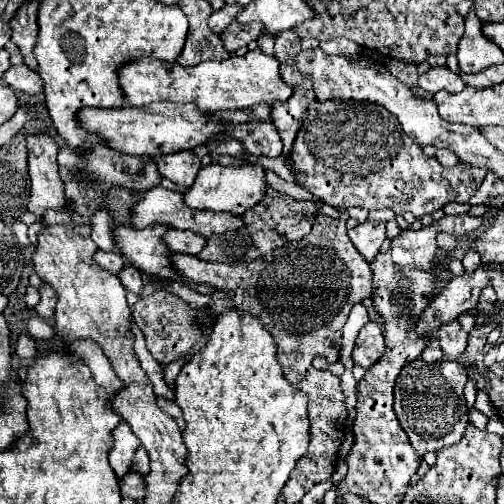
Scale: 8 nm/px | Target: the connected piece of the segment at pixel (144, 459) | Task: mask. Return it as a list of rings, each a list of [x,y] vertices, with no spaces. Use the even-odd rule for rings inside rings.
[[[138,448],[136,450],[136,454],[134,454],[134,458],[132,458],[132,466],[130,466],[130,470],[132,472],[138,472],[138,474],[142,474],[142,476],[146,476],[148,474],[148,454],[146,454],[146,450],[144,448]]]

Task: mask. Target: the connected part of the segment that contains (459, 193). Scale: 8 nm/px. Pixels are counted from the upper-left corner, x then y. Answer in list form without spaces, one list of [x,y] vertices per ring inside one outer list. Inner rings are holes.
[[[312,102],[308,108],[308,118],[304,120],[294,148],[292,166],[298,170],[296,180],[324,204],[336,208],[360,206],[366,210],[392,208],[398,216],[412,212],[416,218],[440,210],[448,202],[466,202],[482,184],[486,170],[480,166],[470,166],[458,162],[452,168],[444,168],[436,158],[428,158],[422,146],[410,136],[404,136],[396,118],[382,106],[376,104],[344,104],[344,102]]]

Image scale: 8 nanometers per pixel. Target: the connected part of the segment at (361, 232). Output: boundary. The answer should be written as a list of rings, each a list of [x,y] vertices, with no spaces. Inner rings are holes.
[[[362,222],[356,228],[348,230],[348,236],[356,250],[366,258],[366,262],[372,262],[378,254],[382,242],[386,240],[386,224],[384,222]]]

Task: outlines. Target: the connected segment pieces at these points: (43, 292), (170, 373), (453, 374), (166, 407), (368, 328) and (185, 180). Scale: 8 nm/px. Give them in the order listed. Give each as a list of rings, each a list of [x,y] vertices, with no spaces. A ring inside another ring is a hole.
[[[44,284],[40,288],[40,304],[36,306],[36,312],[44,320],[52,320],[54,318],[54,310],[56,310],[56,292],[52,292],[52,288],[48,284]]]
[[[176,360],[176,362],[172,362],[172,364],[168,364],[168,366],[164,368],[164,380],[166,380],[168,386],[174,386],[174,380],[176,380],[176,376],[180,374],[182,364],[184,364],[184,360]]]
[[[416,358],[398,374],[394,386],[394,412],[420,458],[424,452],[436,452],[464,436],[464,428],[468,426],[468,408],[464,400],[466,380],[466,368],[456,360],[426,364],[422,358]]]
[[[158,396],[158,398],[156,398],[156,404],[158,404],[158,408],[160,408],[162,412],[166,412],[168,416],[172,416],[180,428],[184,428],[184,418],[182,418],[182,412],[180,412],[180,408],[178,408],[178,404],[176,404],[174,400],[168,400],[168,398]]]
[[[370,320],[358,334],[356,346],[352,352],[352,358],[362,368],[370,368],[380,360],[384,354],[384,336],[382,336],[382,324],[376,320]]]
[[[190,150],[174,152],[158,158],[158,170],[174,184],[190,186],[200,170],[200,160]]]

